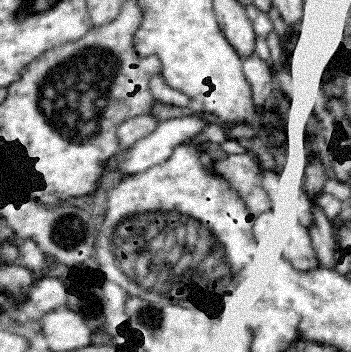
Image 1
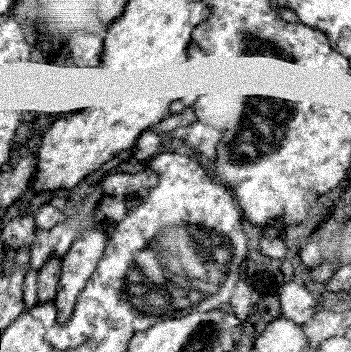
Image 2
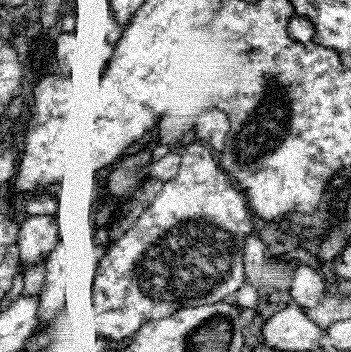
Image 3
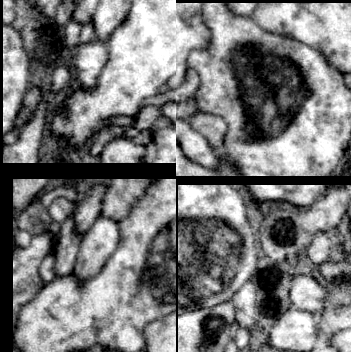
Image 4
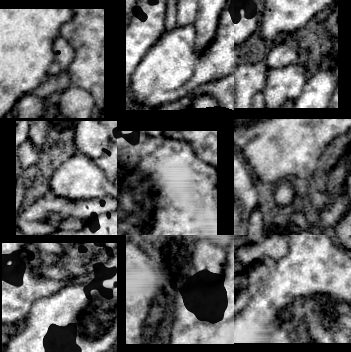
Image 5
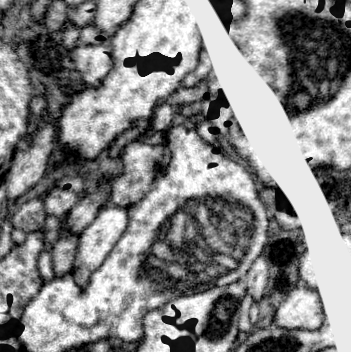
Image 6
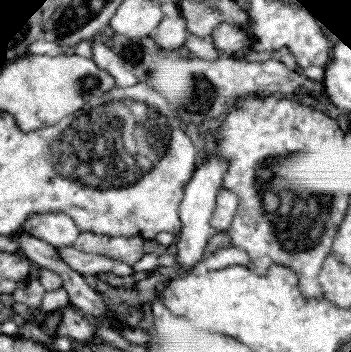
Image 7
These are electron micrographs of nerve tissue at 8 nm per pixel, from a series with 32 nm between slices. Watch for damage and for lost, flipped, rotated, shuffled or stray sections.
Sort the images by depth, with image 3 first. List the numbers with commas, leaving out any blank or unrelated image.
3, 5, 2, 6, 4, 1, 7

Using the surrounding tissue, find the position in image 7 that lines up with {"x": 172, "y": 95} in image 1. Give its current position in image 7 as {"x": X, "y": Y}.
{"x": 224, "y": 260}

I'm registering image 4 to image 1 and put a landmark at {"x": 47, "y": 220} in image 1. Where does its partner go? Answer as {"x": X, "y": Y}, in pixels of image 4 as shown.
{"x": 303, "y": 220}

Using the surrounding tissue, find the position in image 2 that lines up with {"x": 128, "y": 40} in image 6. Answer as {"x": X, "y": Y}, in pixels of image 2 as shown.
{"x": 120, "y": 39}

